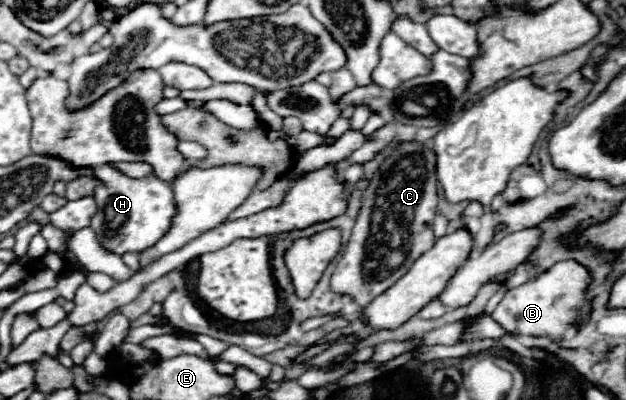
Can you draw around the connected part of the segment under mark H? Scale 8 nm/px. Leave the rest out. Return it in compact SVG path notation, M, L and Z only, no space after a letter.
M108 164L94 170L94 176L104 184L96 188L94 200L98 204L98 214L92 218L92 230L98 236L98 242L112 254L126 252L144 252L150 248L168 228L172 228L172 216L176 216L176 202L168 182L162 182L156 176L132 180Z

